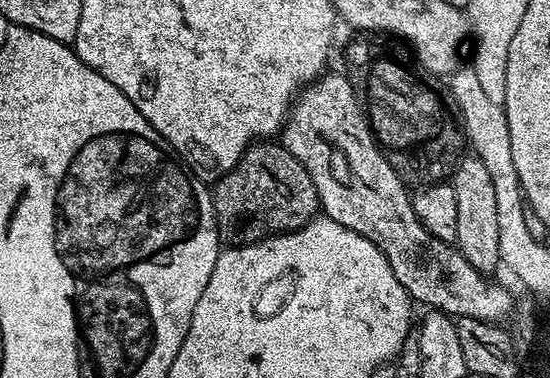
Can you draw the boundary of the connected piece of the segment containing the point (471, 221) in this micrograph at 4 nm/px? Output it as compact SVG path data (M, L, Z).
M469 153L454 167L451 182L459 209L455 246L481 275L492 276L493 270L500 268L503 262L499 253L499 216L495 213L495 185L491 181L491 173L487 173L487 165L483 165L481 159Z

